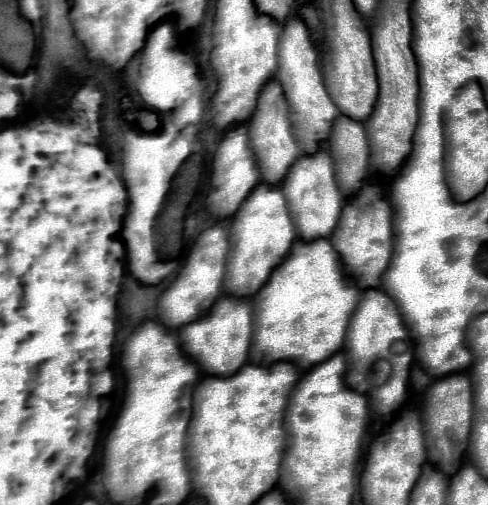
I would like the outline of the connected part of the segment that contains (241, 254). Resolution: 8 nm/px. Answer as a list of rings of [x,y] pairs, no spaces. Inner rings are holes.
[[[260,181],[234,213],[230,223],[230,251],[226,259],[224,293],[238,297],[252,297],[262,283],[270,277],[270,271],[282,263],[290,243],[294,243],[296,231],[286,209],[286,199],[280,185]]]

